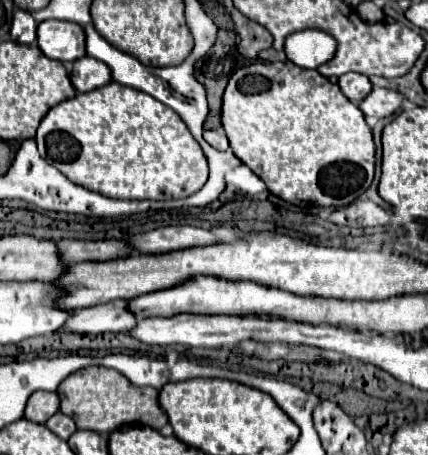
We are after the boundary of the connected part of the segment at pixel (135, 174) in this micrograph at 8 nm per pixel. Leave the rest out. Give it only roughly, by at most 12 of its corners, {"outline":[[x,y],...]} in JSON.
{"outline":[[117,82],[35,142],[109,198],[187,198],[209,174],[171,108]]}

